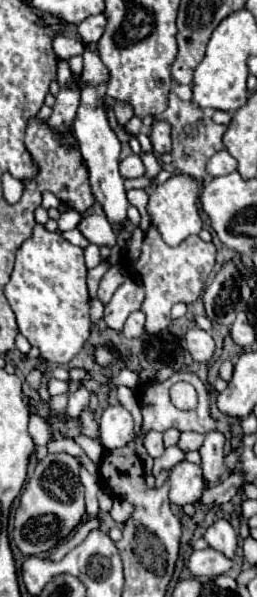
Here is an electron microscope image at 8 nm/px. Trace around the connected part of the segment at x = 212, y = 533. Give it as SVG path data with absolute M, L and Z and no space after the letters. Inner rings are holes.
M219 518L217 522L213 522L207 532L205 532L205 542L209 544L209 548L221 552L223 556L229 556L229 558L235 558L235 550L237 550L237 536L235 536L235 530L233 526Z

